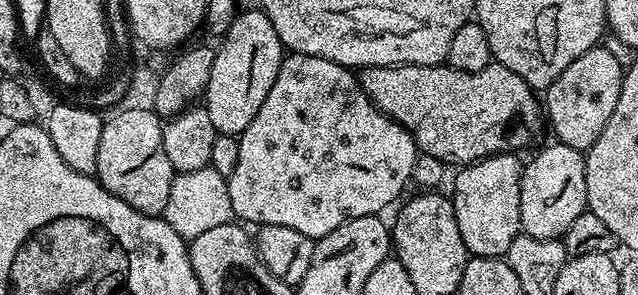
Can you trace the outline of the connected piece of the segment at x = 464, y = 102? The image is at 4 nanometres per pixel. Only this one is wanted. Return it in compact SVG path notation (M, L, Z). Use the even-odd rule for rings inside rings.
M491 64L479 72L463 72L455 67L440 66L362 66L359 81L363 92L392 122L397 122L415 140L418 151L437 157L444 164L468 164L496 154L521 152L537 138L543 122L543 106L529 86L511 68Z

